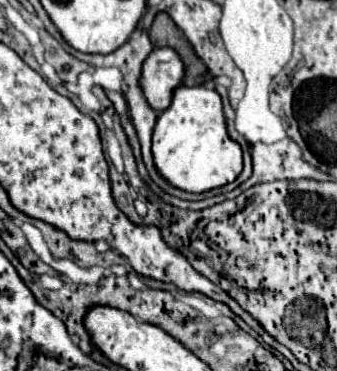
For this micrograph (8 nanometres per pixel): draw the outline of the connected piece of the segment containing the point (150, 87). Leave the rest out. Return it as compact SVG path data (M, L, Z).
M154 49L144 61L140 73L140 87L148 105L160 113L170 107L172 91L184 77L184 63L172 49Z

